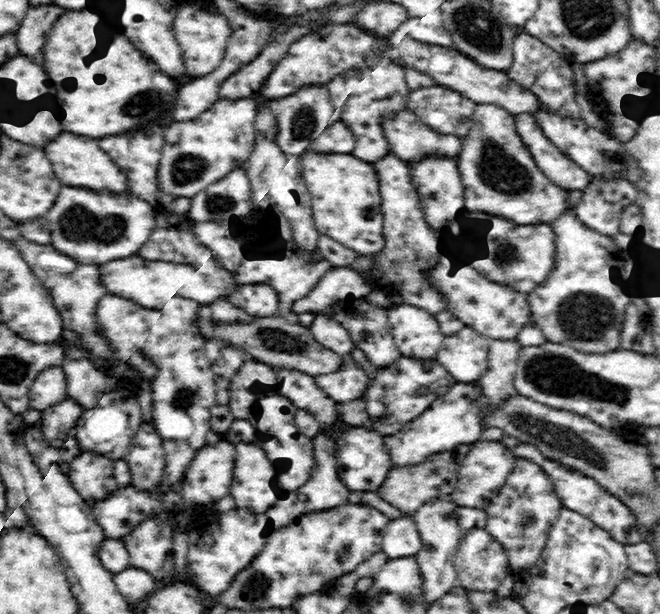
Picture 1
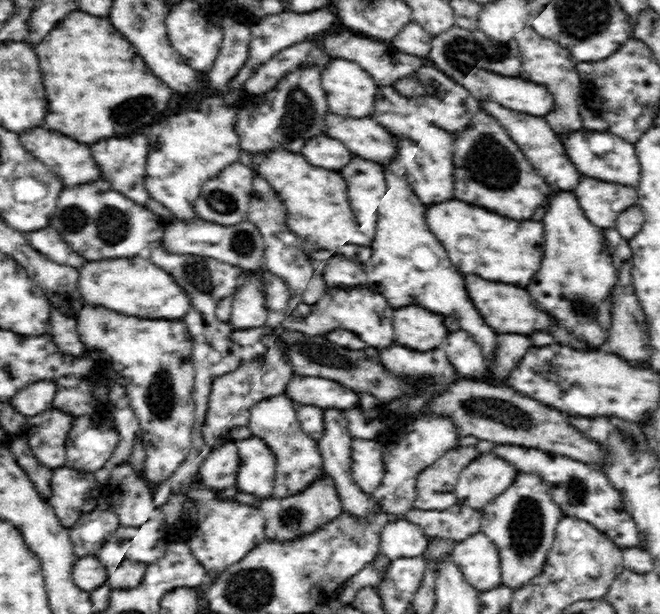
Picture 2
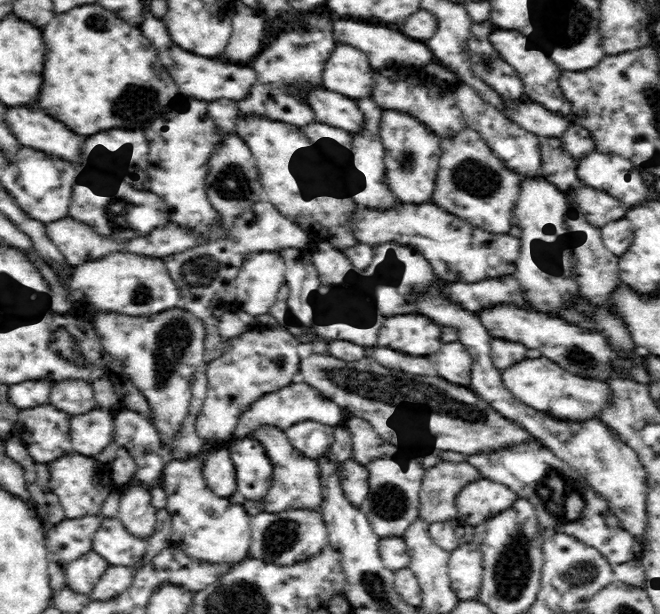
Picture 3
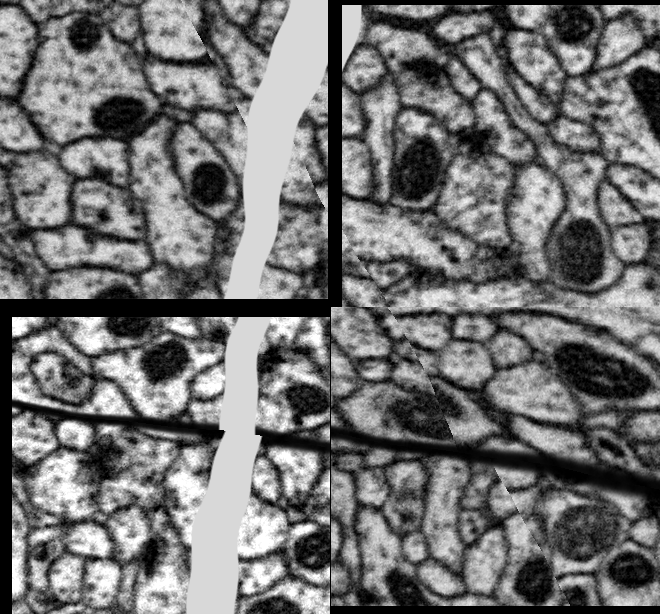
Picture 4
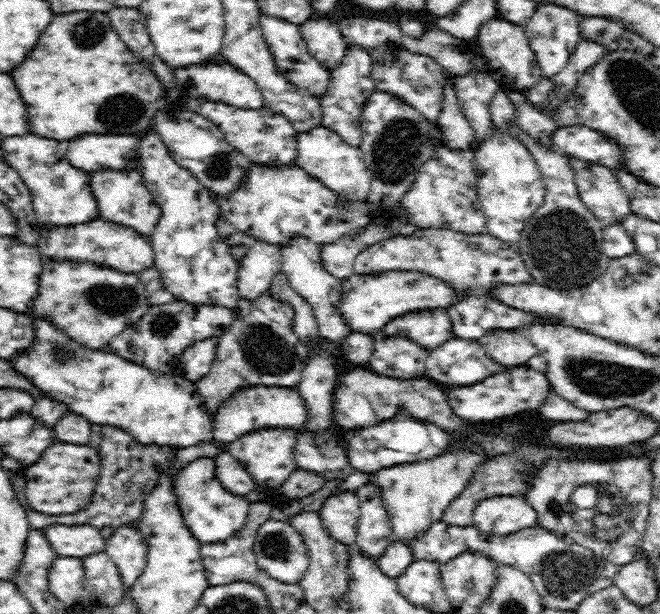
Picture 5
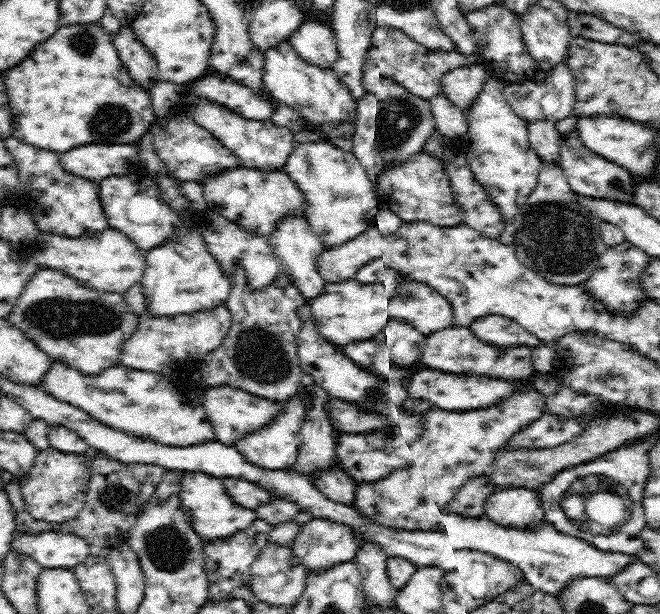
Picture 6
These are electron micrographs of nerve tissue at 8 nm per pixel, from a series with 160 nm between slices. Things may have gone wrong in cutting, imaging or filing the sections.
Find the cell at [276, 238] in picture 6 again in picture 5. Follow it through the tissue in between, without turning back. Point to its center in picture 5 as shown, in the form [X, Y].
[301, 259]

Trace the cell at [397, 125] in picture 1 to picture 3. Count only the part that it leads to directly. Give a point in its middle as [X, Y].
[335, 110]

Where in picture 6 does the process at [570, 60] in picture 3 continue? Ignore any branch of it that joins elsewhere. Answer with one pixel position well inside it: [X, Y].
[545, 29]

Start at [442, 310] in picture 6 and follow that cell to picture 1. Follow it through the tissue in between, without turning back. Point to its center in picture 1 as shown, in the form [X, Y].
[416, 334]

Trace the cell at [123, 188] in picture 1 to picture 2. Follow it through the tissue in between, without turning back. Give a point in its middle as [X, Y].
[71, 162]

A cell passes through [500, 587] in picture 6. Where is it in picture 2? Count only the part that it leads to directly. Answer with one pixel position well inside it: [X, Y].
[478, 558]

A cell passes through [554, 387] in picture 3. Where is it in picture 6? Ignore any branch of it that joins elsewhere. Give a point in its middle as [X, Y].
[455, 393]

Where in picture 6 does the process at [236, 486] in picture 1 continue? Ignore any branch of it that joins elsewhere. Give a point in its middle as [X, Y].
[277, 448]

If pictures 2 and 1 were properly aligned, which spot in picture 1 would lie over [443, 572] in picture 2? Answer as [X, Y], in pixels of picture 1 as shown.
[441, 575]

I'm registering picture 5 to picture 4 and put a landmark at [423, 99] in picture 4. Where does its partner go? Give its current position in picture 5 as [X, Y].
[400, 92]

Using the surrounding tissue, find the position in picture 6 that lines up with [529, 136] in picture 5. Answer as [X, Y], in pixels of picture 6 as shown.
[527, 126]

